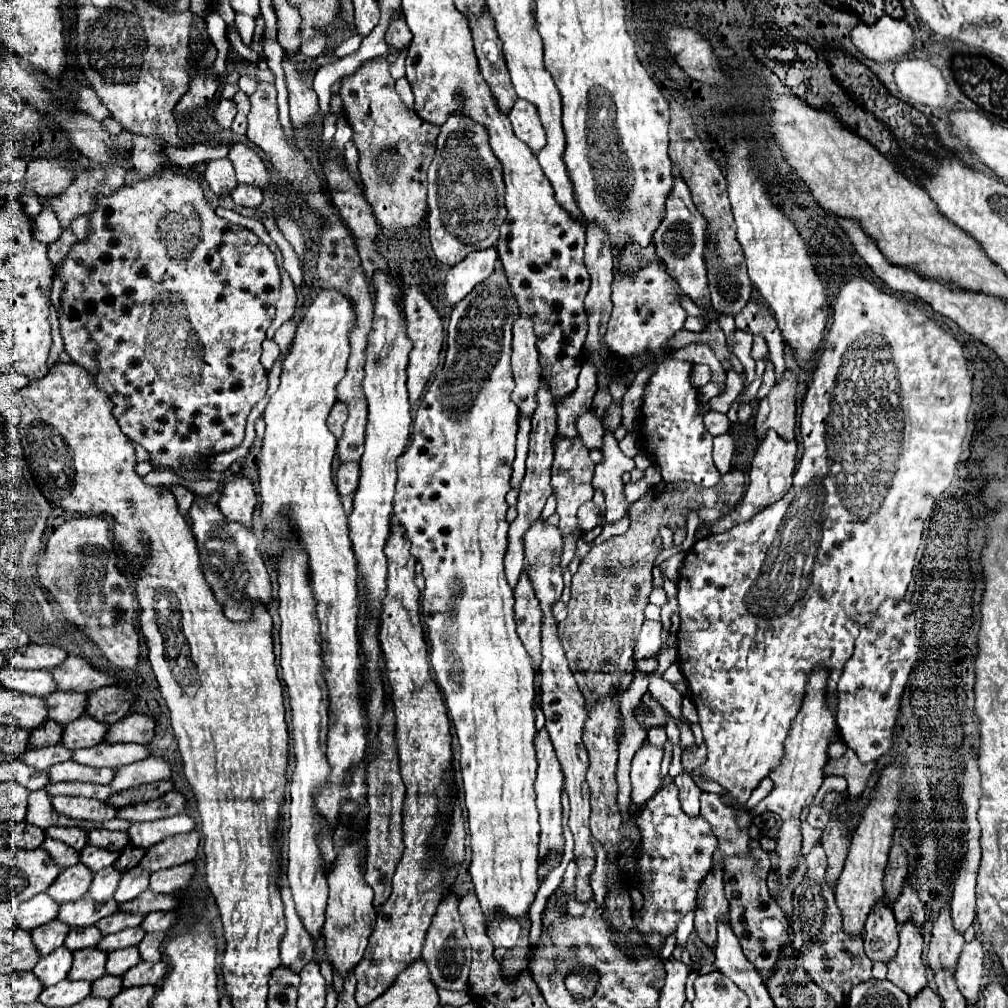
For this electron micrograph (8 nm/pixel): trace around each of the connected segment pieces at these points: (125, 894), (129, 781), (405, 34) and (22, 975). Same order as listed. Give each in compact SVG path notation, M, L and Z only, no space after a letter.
M139 867L123 873L115 899L119 899L119 903L127 903L127 901L135 899L139 893L143 893L149 887L149 877L151 877L151 873L145 869L139 869Z
M147 757L143 761L119 767L115 779L111 781L111 787L115 793L119 793L123 789L131 789L151 781L163 781L169 777L171 777L171 765L163 757Z
M405 19L393 21L391 27L387 29L387 35L385 35L385 43L387 43L389 47L393 47L395 51L399 51L399 53L405 51L405 49L411 45L411 39L413 39L413 35L411 35Z
M19 971L15 973L11 981L13 1001L15 1003L33 1003L45 987L39 983L39 979L31 971Z

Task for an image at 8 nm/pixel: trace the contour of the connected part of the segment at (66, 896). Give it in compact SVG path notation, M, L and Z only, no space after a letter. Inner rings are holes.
M77 863L75 867L63 869L63 875L55 879L55 883L47 889L47 893L57 901L57 903L67 903L67 901L77 901L81 899L89 885L91 885L93 873L89 867L83 863Z

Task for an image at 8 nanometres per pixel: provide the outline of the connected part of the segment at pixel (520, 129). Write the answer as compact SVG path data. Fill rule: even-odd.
M517 99L513 109L509 111L509 119L513 125L513 133L537 155L545 145L545 131L541 127L535 105L525 99Z

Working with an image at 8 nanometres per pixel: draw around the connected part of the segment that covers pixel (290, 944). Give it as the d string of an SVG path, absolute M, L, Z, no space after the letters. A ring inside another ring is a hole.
M283 887L281 901L285 905L285 921L287 929L281 939L279 951L281 951L281 965L299 973L311 959L313 959L313 939L307 937L305 927L299 923L295 915L295 903L291 903L291 891Z

